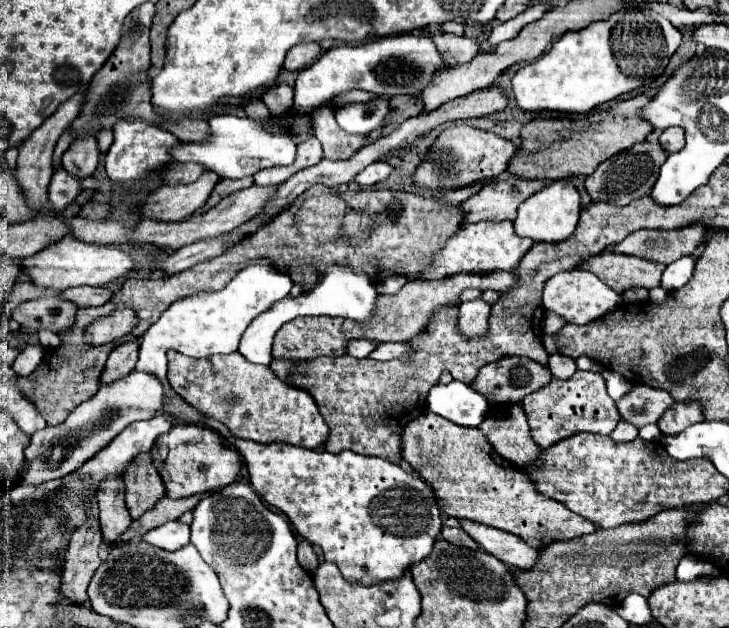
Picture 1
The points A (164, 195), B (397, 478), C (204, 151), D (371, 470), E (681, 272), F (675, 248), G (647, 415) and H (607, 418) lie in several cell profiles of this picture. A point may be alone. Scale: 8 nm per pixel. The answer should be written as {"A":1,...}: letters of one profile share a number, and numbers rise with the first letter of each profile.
{"A":1,"B":2,"C":3,"D":2,"E":4,"F":5,"G":6,"H":7}

